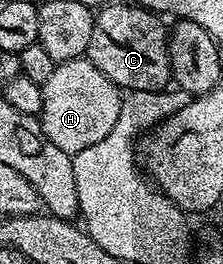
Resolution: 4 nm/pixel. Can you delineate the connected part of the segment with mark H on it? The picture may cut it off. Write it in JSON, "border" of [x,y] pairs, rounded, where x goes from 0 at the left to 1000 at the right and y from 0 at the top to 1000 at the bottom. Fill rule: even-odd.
{"border":[[[390,220],[336,227],[278,227],[251,265],[211,295],[211,311],[184,322],[193,356],[193,402],[184,405],[184,489],[265,568],[332,583],[413,553],[426,538],[457,534],[502,496],[516,462],[529,458],[547,337],[498,314],[453,265],[426,265],[426,250]]]}

